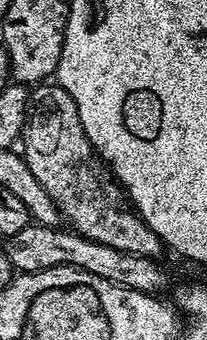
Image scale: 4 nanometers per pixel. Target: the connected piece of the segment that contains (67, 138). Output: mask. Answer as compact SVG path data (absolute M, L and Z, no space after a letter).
M40 84L31 91L30 98L34 105L31 107L22 131L22 143L24 142L22 157L24 163L30 168L30 172L34 172L38 184L46 188L46 192L60 209L61 219L83 238L89 238L98 244L110 244L110 248L118 248L122 252L156 258L159 250L162 250L159 236L141 220L132 203L129 202L124 187L116 181L112 171L90 144L78 120L78 108L74 108L74 100L70 92L66 92L58 84Z

